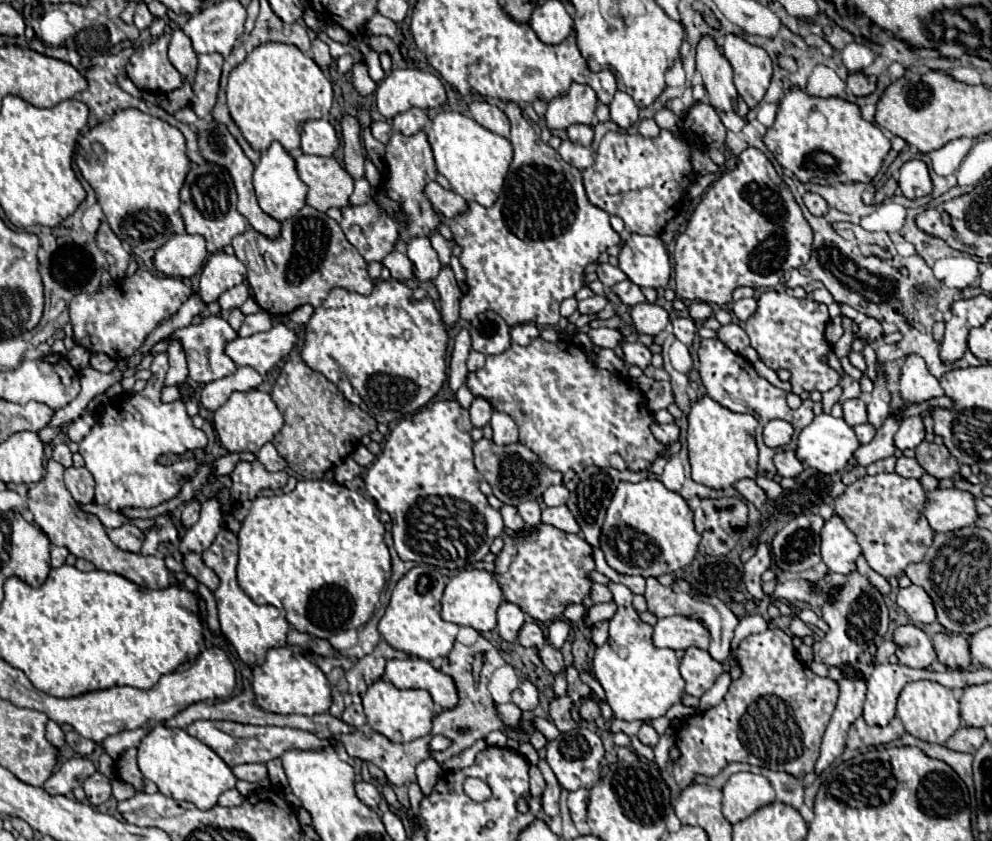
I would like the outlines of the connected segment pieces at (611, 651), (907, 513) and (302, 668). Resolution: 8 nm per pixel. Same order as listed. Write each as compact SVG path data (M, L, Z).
M610 582L608 588L614 594L618 612L610 620L610 638L604 646L596 648L594 674L606 692L606 700L620 720L652 720L664 716L666 710L682 700L684 680L678 672L678 658L670 648L656 648L652 644L652 626L640 620L640 614L632 606L634 594L622 586Z
M894 474L864 476L852 482L846 492L834 498L834 514L844 520L848 530L856 536L862 556L872 570L884 578L902 576L906 566L922 562L926 550L934 542L934 530L922 514L926 506L926 492L920 480L902 478Z
M272 648L262 666L252 670L256 704L276 714L324 714L332 706L332 686L324 672L302 654L292 654L290 648Z

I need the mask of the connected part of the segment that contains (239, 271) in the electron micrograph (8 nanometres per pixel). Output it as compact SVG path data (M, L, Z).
M226 252L210 254L198 278L196 294L204 304L212 304L224 290L246 282L246 276L248 270L244 262L240 262L236 256L230 256Z

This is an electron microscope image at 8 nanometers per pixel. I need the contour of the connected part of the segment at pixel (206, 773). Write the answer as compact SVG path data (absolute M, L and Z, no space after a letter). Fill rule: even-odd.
M156 724L150 736L138 746L138 766L144 778L154 782L164 796L192 802L200 810L212 810L218 806L220 794L232 790L236 784L232 768L212 748L180 728L166 728L162 724Z

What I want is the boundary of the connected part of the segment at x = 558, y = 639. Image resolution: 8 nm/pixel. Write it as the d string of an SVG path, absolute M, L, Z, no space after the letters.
M554 620L548 628L548 642L550 646L554 646L556 650L562 648L562 644L566 642L568 638L568 632L570 632L570 626L566 620Z

